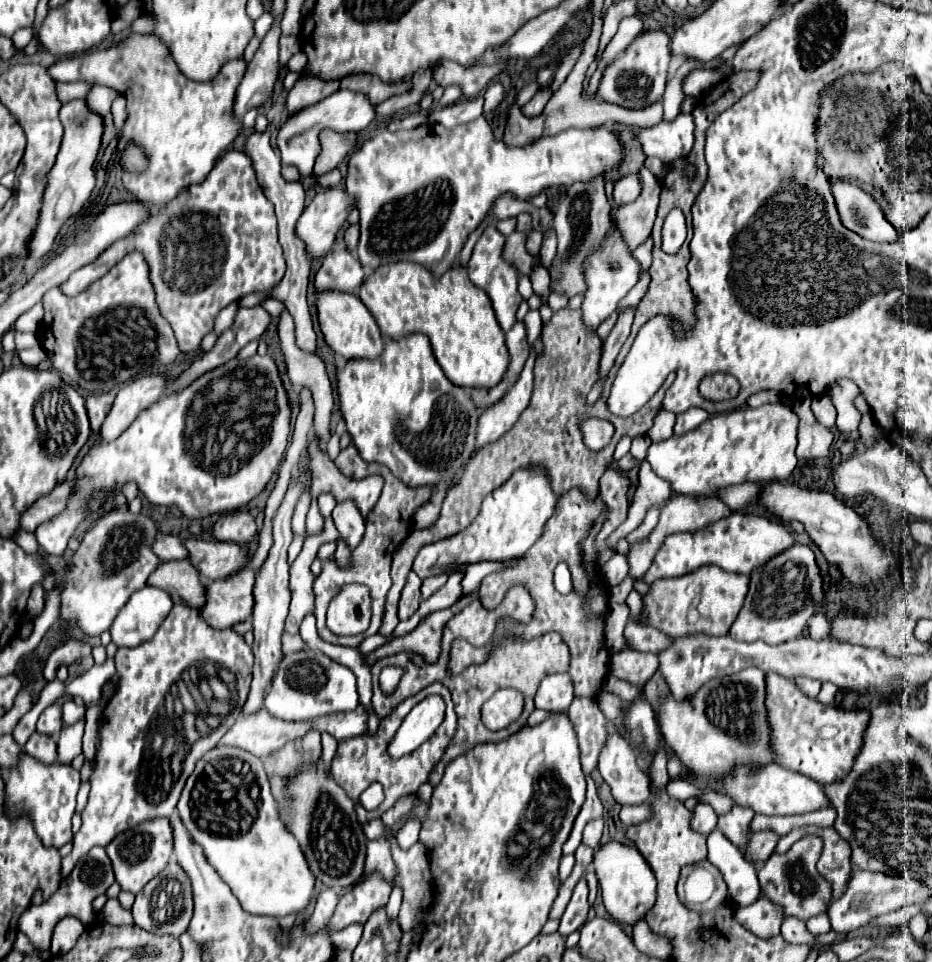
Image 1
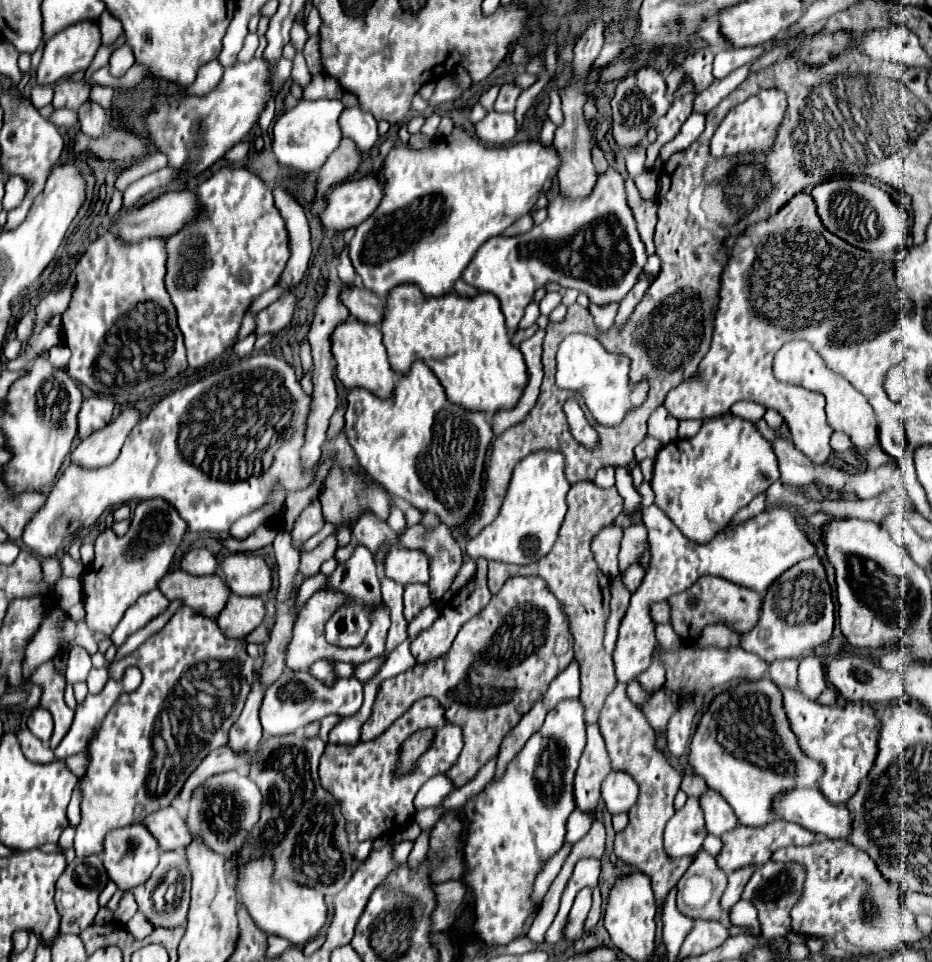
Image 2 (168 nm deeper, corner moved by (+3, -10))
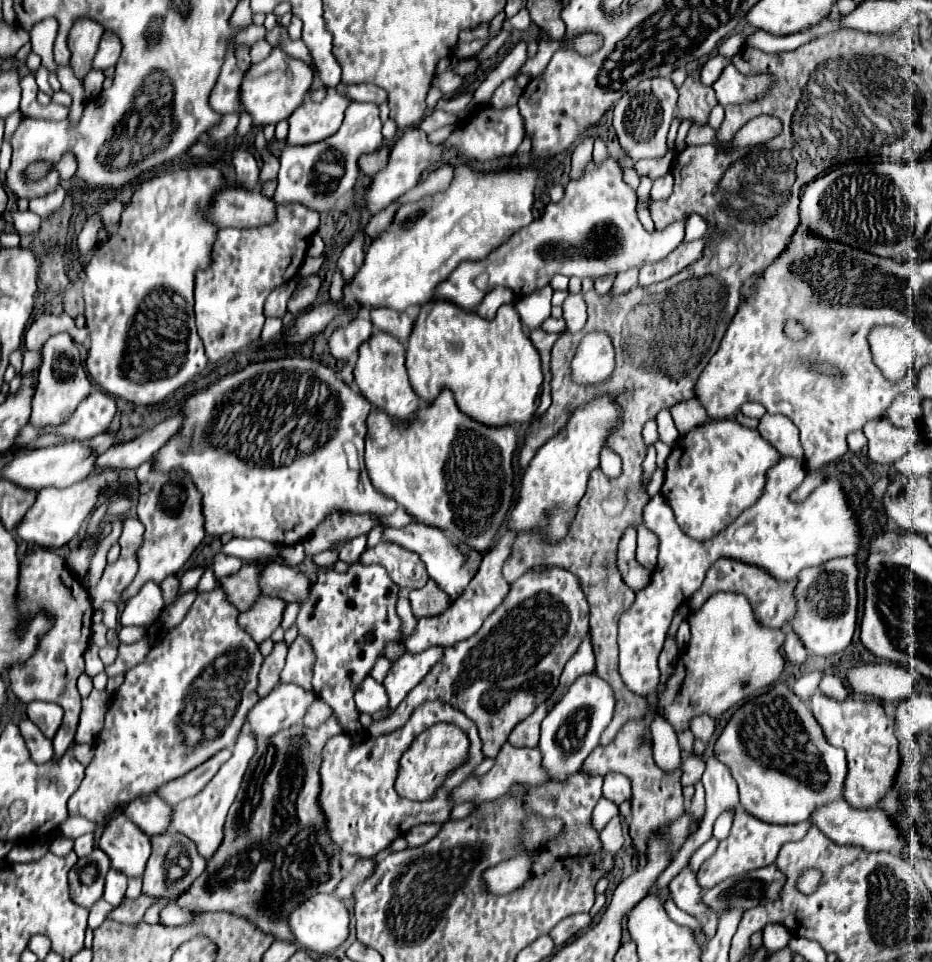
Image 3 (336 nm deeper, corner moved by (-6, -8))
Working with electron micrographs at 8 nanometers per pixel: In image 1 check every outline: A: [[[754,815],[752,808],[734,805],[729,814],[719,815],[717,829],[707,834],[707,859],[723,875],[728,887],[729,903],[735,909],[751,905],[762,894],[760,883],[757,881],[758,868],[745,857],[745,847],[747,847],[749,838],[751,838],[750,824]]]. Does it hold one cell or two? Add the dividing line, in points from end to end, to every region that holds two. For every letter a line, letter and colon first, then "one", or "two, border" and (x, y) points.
A: two, border (717, 829), (731, 841), (744, 853)

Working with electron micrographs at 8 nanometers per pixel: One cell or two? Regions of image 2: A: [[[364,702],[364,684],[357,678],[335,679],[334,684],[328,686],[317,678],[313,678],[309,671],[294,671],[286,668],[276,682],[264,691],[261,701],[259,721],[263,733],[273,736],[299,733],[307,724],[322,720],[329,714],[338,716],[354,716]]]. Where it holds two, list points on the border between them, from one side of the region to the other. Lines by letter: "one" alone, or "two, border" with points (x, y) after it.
A: one

